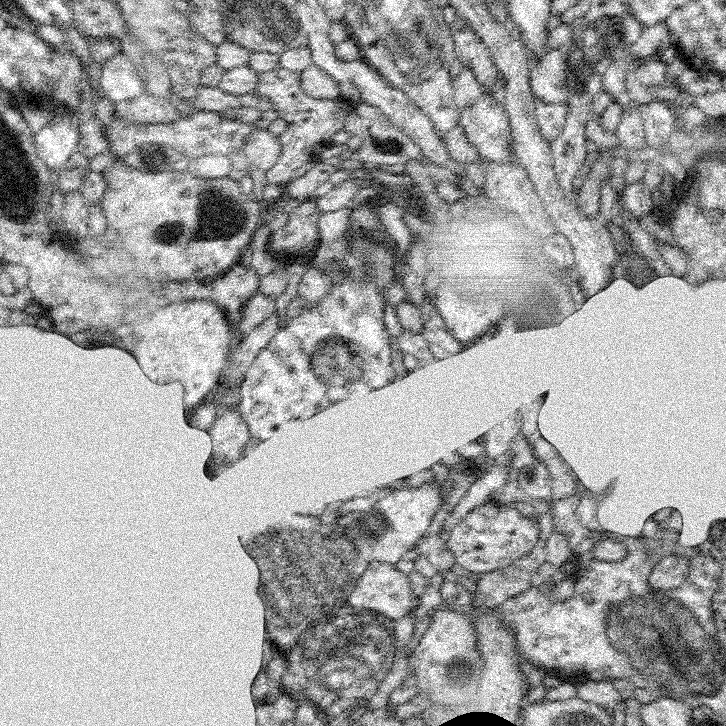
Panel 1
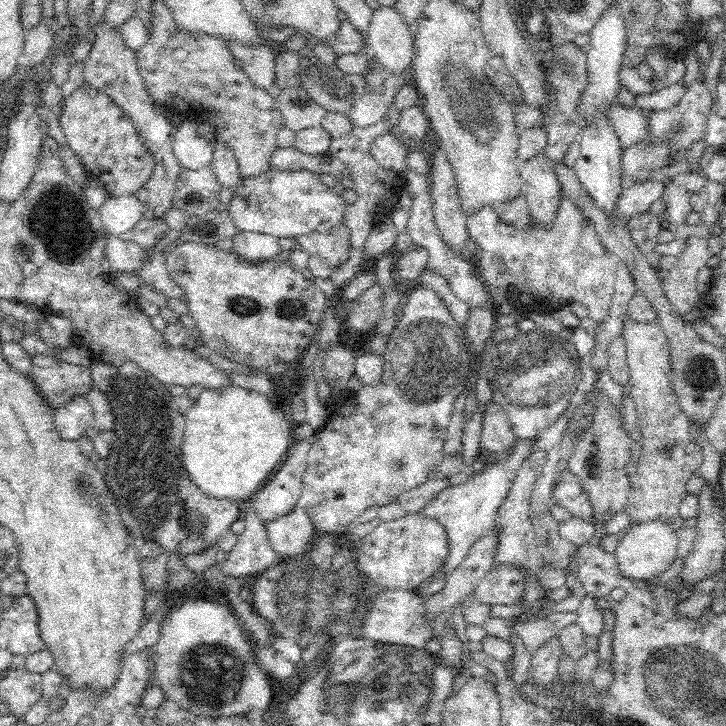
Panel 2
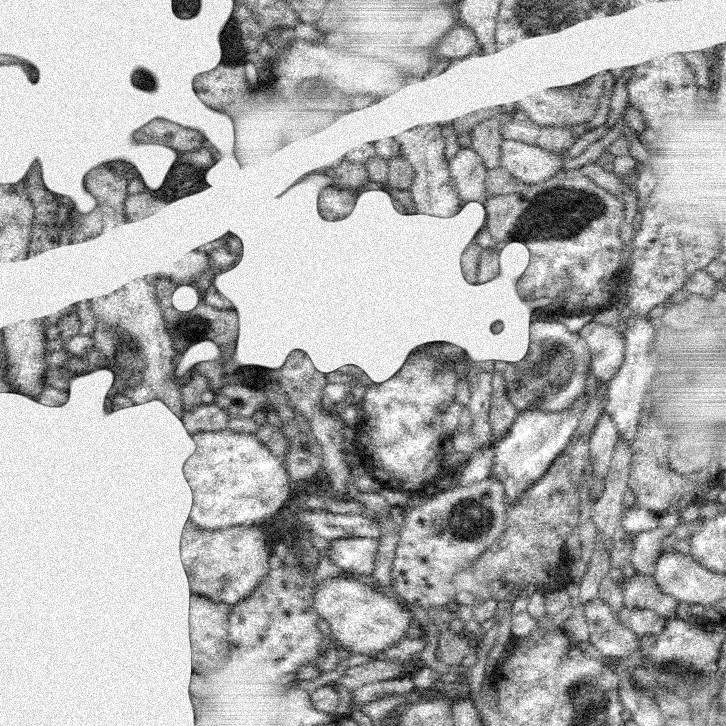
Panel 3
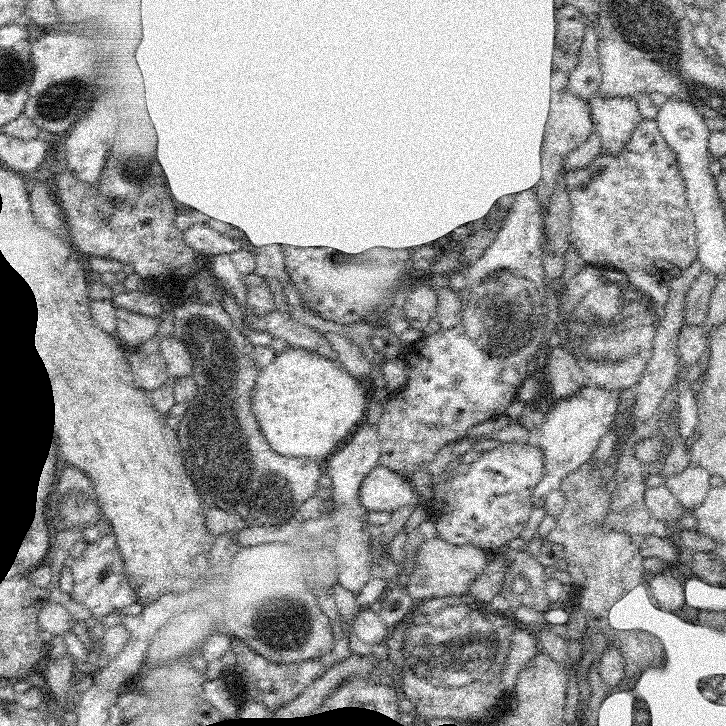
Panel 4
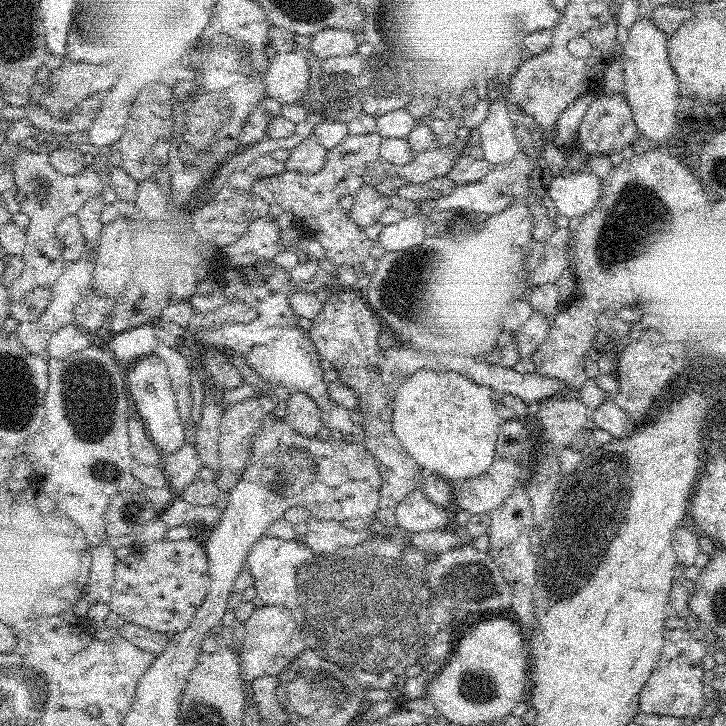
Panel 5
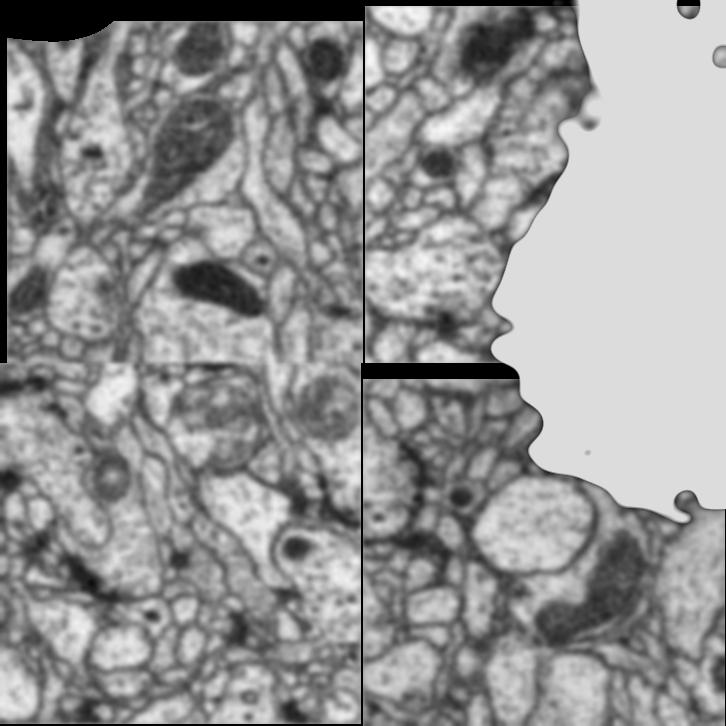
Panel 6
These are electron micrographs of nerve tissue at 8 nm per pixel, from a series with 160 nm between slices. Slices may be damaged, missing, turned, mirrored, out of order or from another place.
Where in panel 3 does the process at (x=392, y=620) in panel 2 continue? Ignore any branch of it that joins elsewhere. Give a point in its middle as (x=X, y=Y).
(x=364, y=621)

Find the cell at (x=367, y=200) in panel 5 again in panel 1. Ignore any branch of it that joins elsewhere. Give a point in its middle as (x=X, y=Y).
(x=262, y=150)

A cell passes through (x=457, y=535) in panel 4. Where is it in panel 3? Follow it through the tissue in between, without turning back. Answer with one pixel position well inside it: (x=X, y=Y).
(x=444, y=537)

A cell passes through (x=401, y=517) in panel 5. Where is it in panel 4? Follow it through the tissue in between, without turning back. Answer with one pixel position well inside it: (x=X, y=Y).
(x=383, y=491)

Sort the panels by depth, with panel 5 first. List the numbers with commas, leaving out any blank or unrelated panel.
5, 1, 2, 4, 6, 3

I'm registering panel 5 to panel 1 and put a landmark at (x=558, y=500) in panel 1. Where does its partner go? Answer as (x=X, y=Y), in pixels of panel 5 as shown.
(x=97, y=549)

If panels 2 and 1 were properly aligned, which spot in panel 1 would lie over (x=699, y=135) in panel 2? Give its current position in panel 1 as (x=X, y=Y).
(x=631, y=27)

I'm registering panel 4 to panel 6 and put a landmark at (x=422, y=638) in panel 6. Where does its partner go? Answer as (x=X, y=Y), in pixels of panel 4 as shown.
(x=414, y=522)

